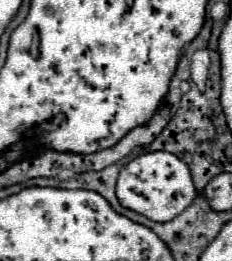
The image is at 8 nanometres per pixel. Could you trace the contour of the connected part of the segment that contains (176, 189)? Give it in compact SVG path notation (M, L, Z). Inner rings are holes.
M153 151L139 155L121 169L117 181L117 199L123 207L139 215L145 215L151 221L165 223L165 221L173 221L173 217L183 213L193 203L195 187L191 181L189 167L181 159L177 159L173 153L167 151Z

